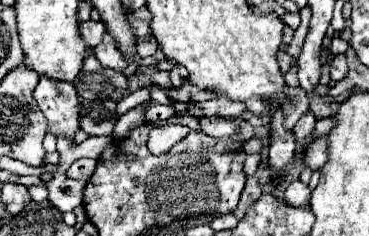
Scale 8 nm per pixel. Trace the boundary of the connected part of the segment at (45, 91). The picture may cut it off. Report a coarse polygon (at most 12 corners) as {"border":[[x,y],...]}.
{"border":[[40,77],[34,99],[48,133],[74,139],[80,101],[70,81]]}

